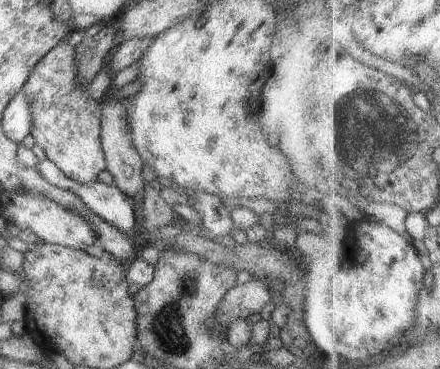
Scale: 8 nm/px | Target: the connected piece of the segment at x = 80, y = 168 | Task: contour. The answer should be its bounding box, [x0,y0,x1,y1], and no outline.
[21,38,106,183]

